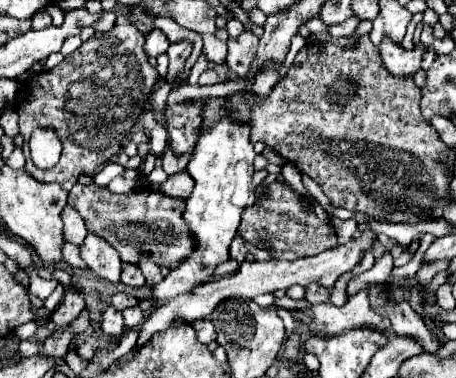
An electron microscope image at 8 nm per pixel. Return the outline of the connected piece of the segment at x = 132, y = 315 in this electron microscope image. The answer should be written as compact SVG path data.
M140 307L124 309L122 315L124 315L124 321L126 321L126 327L130 327L130 329L136 329L138 321L142 321L142 309Z

